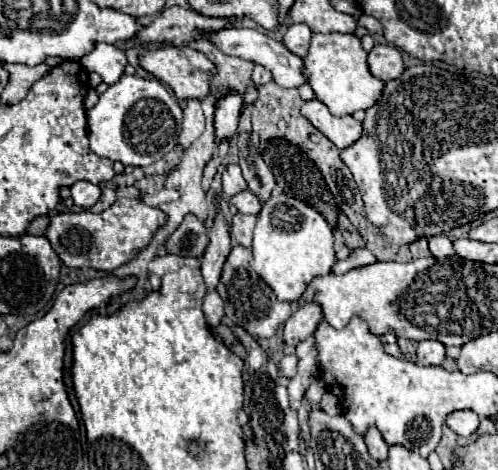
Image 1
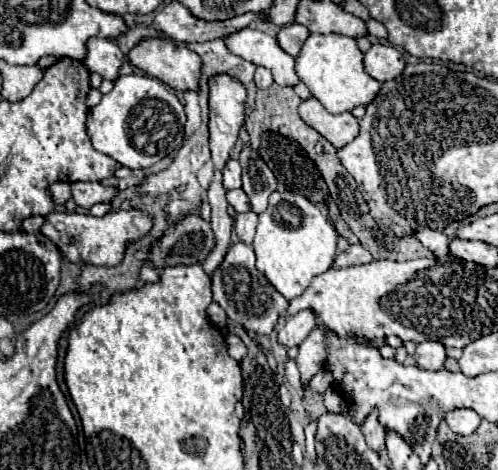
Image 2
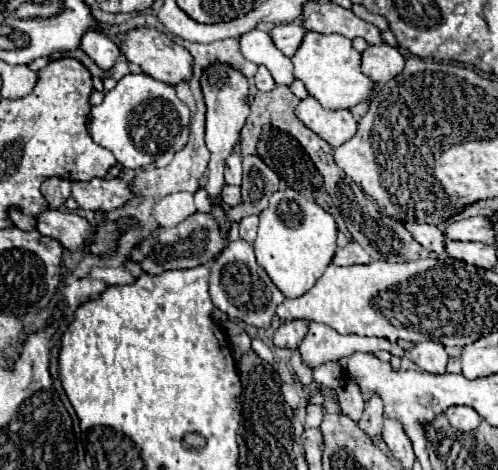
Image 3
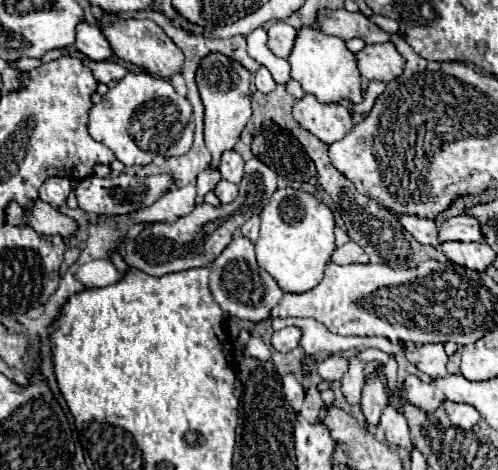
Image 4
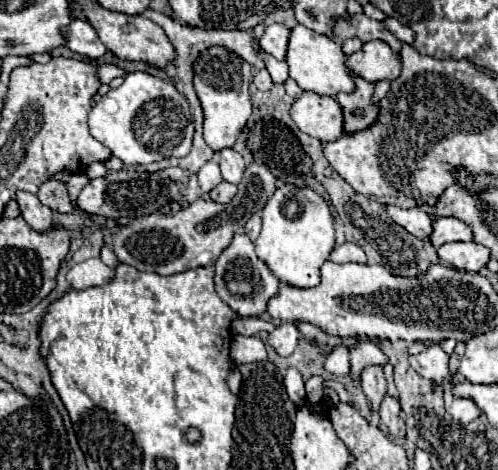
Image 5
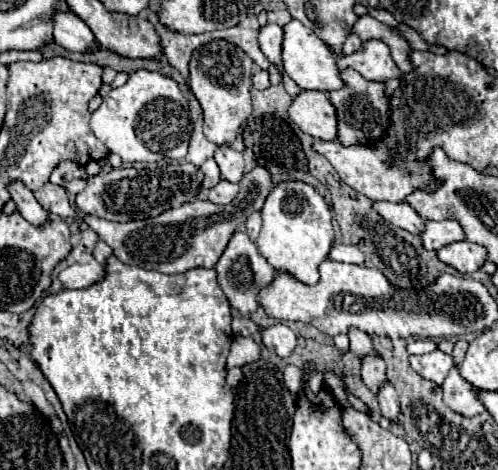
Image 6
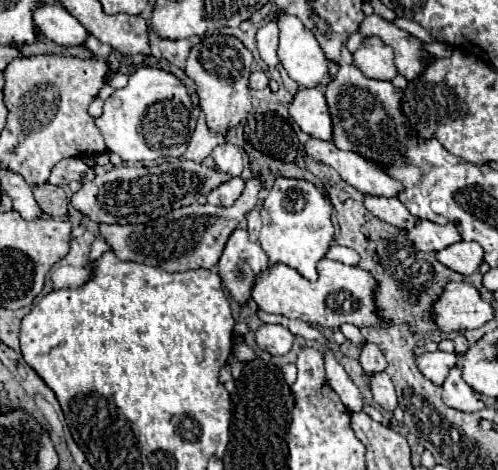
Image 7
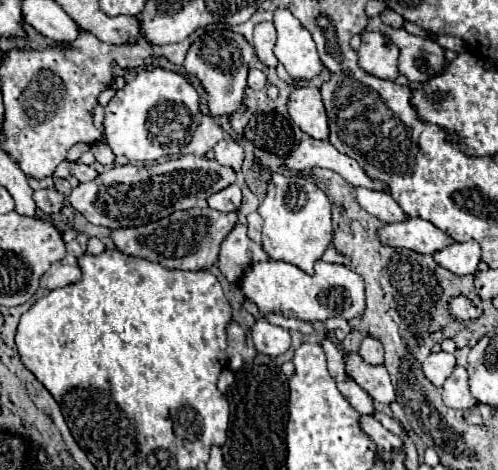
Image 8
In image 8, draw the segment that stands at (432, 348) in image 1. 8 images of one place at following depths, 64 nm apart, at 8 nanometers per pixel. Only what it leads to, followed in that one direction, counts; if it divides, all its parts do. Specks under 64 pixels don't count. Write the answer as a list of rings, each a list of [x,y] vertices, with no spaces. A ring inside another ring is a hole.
[[[438,352],[438,354],[430,354],[422,362],[422,372],[434,386],[440,388],[444,384],[444,380],[452,374],[454,366],[456,366],[456,358],[452,354]]]

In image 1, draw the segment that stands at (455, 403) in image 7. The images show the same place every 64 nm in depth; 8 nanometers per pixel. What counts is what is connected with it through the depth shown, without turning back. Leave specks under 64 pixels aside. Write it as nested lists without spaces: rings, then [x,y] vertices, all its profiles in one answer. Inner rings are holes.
[[[460,410],[460,412],[452,412],[446,418],[446,424],[458,434],[458,436],[470,436],[476,432],[480,418],[478,414],[474,414],[472,410]]]

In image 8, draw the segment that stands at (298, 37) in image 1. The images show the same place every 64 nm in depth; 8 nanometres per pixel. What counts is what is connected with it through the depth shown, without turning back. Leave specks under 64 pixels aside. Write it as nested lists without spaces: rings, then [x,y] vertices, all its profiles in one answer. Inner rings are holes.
[[[262,22],[254,28],[254,50],[260,62],[268,68],[276,68],[278,60],[274,56],[274,44],[276,44],[276,28],[272,22]]]

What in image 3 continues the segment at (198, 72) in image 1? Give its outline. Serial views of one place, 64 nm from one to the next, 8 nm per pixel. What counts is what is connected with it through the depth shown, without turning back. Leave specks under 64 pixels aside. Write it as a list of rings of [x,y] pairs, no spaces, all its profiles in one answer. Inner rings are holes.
[[[136,28],[136,30],[128,32],[126,36],[122,36],[120,50],[122,50],[122,54],[126,56],[128,62],[140,66],[140,70],[144,74],[148,74],[148,76],[152,76],[160,82],[176,86],[176,84],[192,78],[192,62],[194,62],[192,54],[184,46],[178,46],[164,32],[158,32],[154,28]]]

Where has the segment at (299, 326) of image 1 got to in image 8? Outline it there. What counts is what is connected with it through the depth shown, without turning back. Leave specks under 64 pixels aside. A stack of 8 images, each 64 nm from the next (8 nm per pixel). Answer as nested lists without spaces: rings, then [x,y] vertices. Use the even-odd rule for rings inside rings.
[[[258,320],[256,326],[250,330],[250,334],[256,350],[272,358],[284,354],[290,348],[290,332],[266,320]]]

